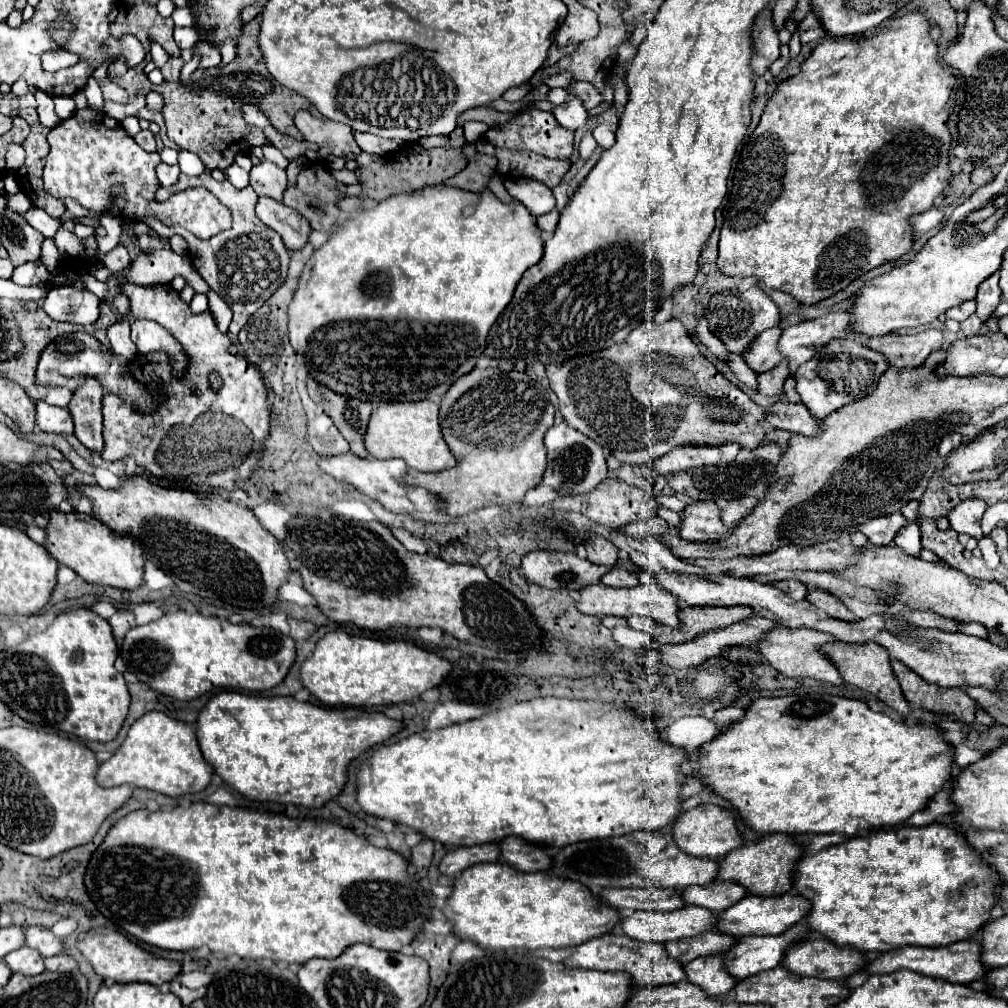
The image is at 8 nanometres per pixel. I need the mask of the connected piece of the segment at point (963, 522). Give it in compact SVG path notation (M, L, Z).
M964 500L948 514L948 522L952 530L956 530L958 534L982 538L984 532L980 528L980 520L984 516L984 510L986 510L986 504L982 500Z

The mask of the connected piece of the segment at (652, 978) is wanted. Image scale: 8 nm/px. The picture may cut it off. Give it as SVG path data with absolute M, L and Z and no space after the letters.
M608 932L604 936L592 938L584 944L580 944L572 956L564 960L564 966L568 968L582 968L582 970L600 970L600 972L626 972L632 976L632 986L662 986L662 984L676 984L684 980L682 964L676 960L670 960L664 944L646 944L638 940L630 940L628 936L622 936L620 932Z

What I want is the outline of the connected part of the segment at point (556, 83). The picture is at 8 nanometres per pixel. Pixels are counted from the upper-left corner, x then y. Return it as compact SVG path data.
M560 72L558 76L544 78L544 82L546 82L550 88L566 88L572 80L570 80L570 74L568 74L568 72Z

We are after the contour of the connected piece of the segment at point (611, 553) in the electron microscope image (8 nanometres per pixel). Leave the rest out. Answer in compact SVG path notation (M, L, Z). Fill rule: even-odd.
M598 536L598 540L586 540L586 558L592 564L598 566L608 566L614 568L618 562L618 550L614 550L614 546L608 544L608 540L602 540L602 536Z

